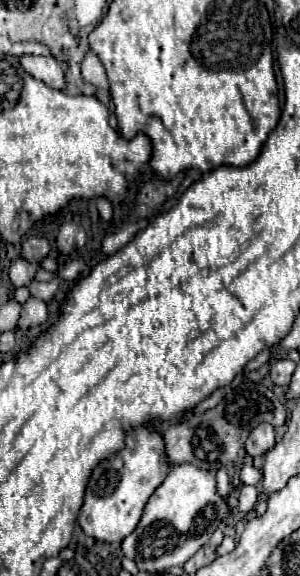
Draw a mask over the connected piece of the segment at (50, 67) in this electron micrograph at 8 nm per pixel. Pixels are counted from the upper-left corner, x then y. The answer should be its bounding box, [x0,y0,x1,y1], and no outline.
[21,54,65,90]

